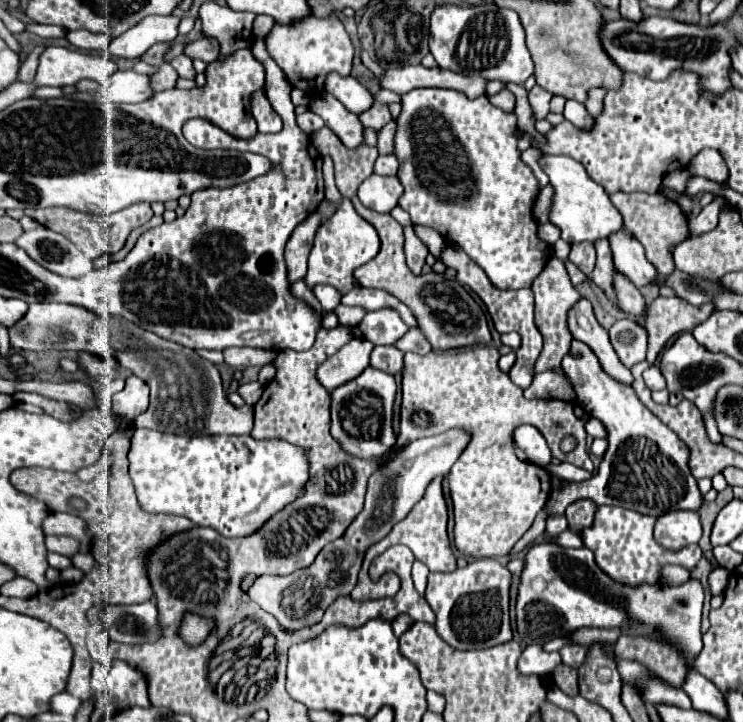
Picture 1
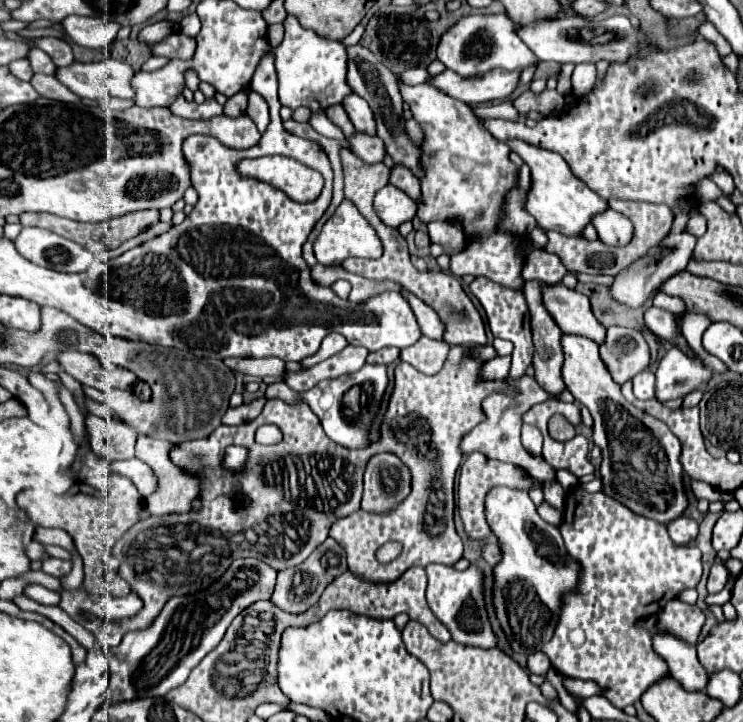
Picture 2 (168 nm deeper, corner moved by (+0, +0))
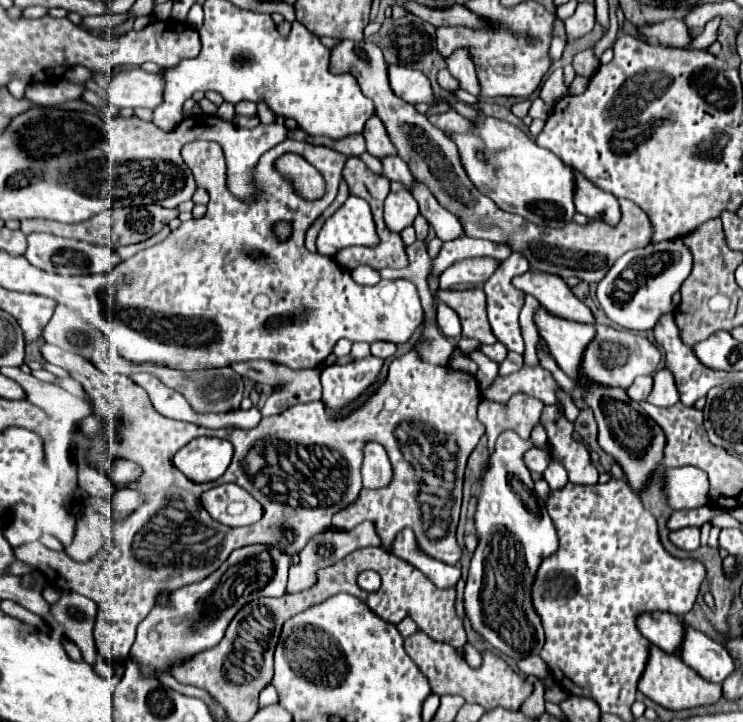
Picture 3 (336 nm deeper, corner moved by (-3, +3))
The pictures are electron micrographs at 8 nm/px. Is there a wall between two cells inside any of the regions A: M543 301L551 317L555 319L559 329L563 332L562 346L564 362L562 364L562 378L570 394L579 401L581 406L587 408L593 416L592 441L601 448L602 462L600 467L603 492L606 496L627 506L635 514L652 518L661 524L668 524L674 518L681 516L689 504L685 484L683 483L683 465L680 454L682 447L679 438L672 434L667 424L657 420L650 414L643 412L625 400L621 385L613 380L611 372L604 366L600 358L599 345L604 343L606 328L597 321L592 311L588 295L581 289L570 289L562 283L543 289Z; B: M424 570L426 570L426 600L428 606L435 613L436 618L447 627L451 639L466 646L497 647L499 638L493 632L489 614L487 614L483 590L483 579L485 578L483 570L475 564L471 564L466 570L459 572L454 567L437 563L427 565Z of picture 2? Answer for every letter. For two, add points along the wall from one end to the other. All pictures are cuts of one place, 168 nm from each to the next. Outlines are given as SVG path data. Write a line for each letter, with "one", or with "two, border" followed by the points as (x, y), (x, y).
A: two, border (563, 334), (582, 335), (592, 339), (598, 345)
B: one

